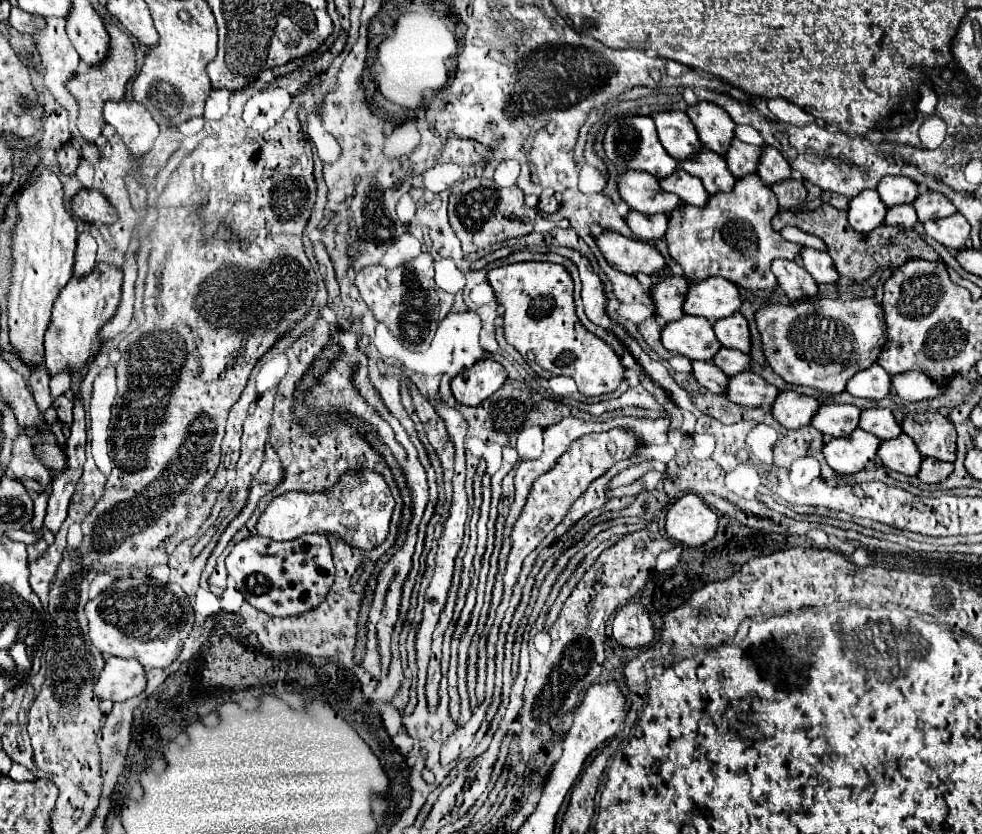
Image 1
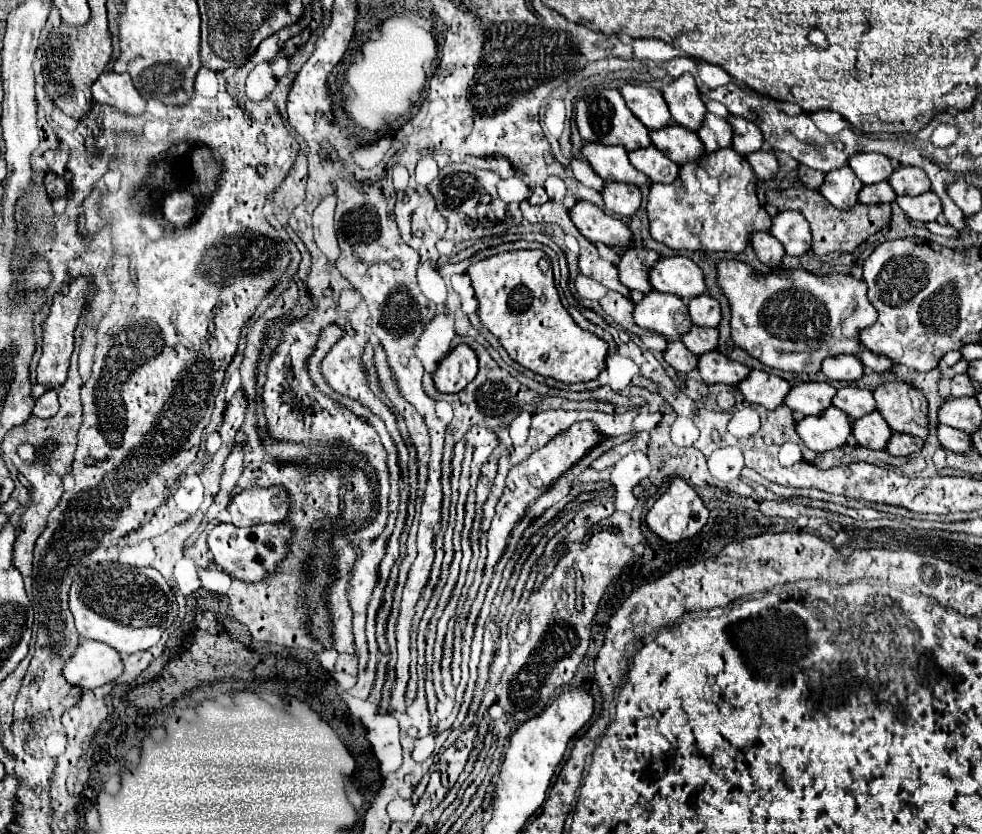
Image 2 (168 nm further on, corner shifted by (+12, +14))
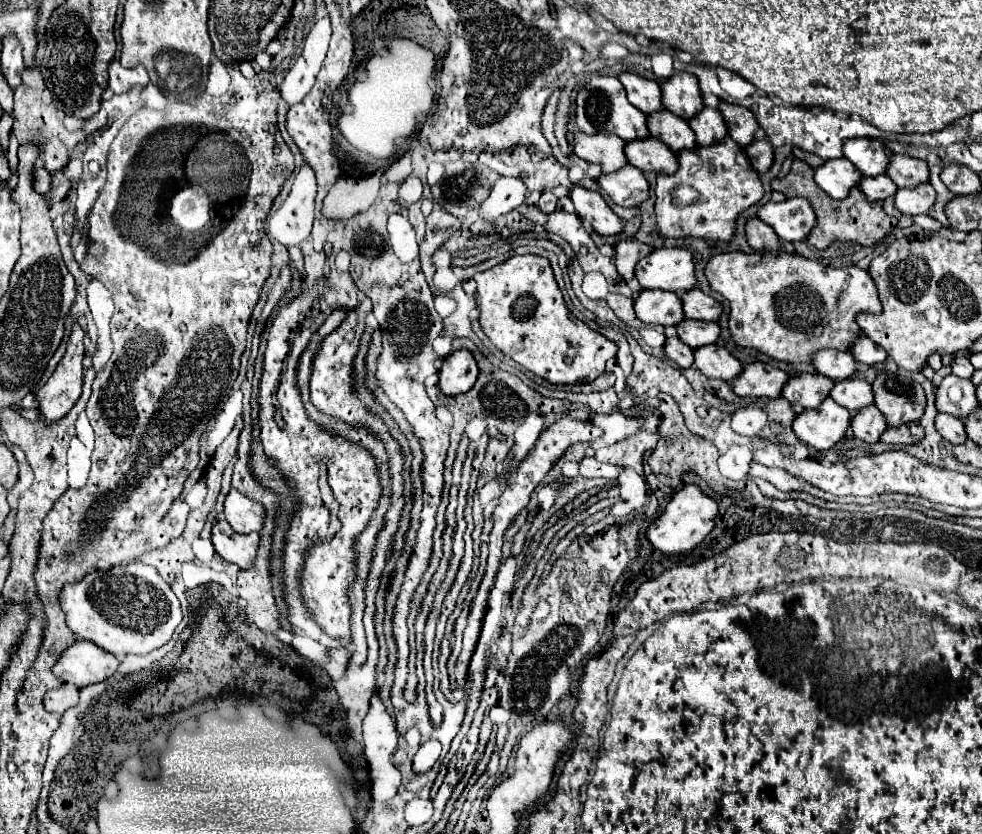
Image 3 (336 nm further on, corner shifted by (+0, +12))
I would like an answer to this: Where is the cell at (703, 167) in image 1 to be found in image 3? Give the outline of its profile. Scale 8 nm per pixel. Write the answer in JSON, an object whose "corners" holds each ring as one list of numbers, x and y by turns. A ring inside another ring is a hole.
{"corners":[[659,111,647,117,647,127,651,137,663,141,673,153,679,153,683,149,697,147,695,133,691,131,689,123,673,115,671,111]]}

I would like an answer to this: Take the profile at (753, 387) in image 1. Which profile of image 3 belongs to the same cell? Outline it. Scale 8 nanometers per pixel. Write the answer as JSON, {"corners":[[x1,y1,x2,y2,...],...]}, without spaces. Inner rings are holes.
{"corners":[[705,345,695,349,695,369,699,369,705,377,733,381,743,371,743,363,739,363,725,347]]}

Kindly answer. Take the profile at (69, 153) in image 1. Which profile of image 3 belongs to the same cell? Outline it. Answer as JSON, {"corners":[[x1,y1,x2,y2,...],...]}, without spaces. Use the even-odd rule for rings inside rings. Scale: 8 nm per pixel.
{"corners":[[57,171,57,173,53,175,53,195,51,195,51,199,49,199,49,205,65,199,67,193,69,193,69,189,71,189,71,179,69,179,63,171]]}

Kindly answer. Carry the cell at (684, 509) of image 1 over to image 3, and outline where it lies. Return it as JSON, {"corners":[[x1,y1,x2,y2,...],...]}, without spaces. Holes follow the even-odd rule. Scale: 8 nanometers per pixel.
{"corners":[[685,485,667,503,663,515,659,515,647,529,647,537,655,549,663,553,683,553,697,547,715,527,715,517,719,515,717,501,707,497,697,485]]}

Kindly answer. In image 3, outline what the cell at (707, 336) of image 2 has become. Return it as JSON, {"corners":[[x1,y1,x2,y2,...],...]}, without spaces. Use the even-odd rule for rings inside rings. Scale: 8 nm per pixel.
{"corners":[[691,319,681,321,675,329,679,333,679,339,687,343,691,349,713,345,721,333,717,323,703,323,703,321,691,321]]}

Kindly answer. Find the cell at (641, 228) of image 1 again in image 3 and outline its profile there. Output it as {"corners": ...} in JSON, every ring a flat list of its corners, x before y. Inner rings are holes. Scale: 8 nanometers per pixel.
{"corners":[[625,165,617,173,601,175,597,179,601,189,621,207,639,207,649,199,649,183,639,169,633,165]]}

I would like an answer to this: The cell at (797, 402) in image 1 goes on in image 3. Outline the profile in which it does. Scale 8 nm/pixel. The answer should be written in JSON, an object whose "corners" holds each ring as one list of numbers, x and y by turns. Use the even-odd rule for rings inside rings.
{"corners":[[765,363,745,365,743,373,733,381,733,391,739,397,779,399,789,375]]}

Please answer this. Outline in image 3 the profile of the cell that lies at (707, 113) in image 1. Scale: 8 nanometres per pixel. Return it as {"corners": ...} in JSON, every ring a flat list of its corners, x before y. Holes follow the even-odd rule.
{"corners":[[675,73,661,83,661,91,665,109,685,121,695,117,695,113,705,107,697,77,691,73]]}

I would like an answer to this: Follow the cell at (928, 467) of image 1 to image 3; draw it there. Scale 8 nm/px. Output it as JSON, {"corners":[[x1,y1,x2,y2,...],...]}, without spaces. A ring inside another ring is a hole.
{"corners":[[909,423,909,425,901,425,901,427,889,427,881,441,883,443,893,443,893,445,913,445,919,443,925,437,925,431,921,429,919,423]]}

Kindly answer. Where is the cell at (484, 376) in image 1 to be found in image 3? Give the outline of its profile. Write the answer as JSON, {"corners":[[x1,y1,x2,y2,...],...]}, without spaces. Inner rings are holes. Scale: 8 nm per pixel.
{"corners":[[459,349,445,357,443,367,439,371,439,389,445,395,459,395,463,391,469,391,475,385,477,377,479,367,475,363,473,353,467,349]]}

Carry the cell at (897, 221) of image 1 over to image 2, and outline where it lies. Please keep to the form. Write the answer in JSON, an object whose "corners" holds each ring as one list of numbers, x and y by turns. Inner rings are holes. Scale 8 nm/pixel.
{"corners":[[881,181,877,185,863,185,859,191,859,201,865,205,877,205,877,203,893,203,895,201,895,191,887,181]]}

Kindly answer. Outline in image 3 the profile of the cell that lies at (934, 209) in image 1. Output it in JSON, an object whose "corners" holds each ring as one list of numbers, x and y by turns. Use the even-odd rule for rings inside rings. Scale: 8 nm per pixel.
{"corners":[[891,155,887,175,893,179,897,187,917,187,919,183,929,181,929,167,925,161,915,157]]}

